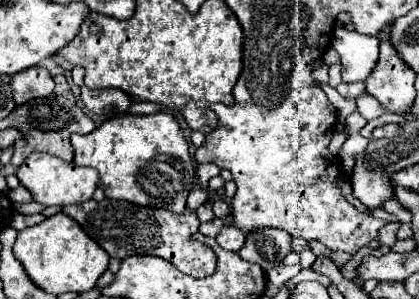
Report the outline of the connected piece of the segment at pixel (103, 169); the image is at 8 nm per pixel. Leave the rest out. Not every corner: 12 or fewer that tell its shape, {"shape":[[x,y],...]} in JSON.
{"shape":[[171,114],[73,134],[107,198],[185,208],[195,180]]}

